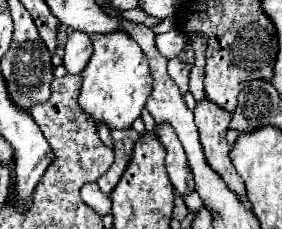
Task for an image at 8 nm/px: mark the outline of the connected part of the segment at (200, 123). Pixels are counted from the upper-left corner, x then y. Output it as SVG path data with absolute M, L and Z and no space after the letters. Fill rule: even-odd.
M206 96L202 102L194 108L196 126L200 132L200 142L206 154L208 164L224 178L228 188L232 188L236 194L244 194L242 178L236 174L236 168L230 162L230 146L226 142L226 132L232 114L228 114L224 108L212 104Z

